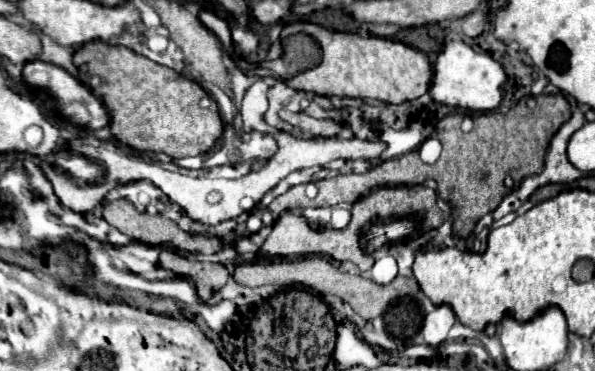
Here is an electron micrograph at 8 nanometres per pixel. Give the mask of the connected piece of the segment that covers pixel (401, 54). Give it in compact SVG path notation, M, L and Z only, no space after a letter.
M294 22L284 26L284 34L306 32L314 36L322 46L322 62L306 72L286 80L294 90L314 92L322 96L348 96L348 98L376 98L388 104L402 104L428 92L430 86L430 60L402 42L394 42L378 36L358 36L348 32L328 32L326 28L310 22Z

